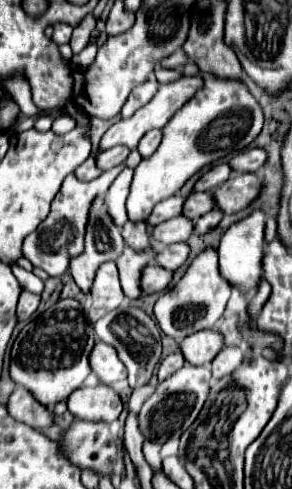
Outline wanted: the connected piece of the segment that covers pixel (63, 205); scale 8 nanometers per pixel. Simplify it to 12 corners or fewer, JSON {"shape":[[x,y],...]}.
{"shape":[[121,167],[65,177],[49,217],[23,243],[35,267],[59,277],[85,249],[89,209]]}

